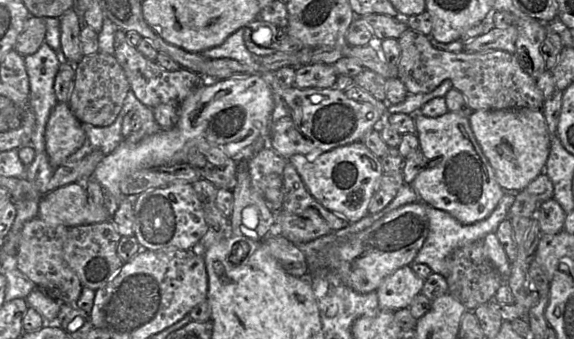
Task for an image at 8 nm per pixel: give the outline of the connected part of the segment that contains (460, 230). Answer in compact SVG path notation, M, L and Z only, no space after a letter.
M505 192L496 208L487 218L468 225L460 223L445 211L424 204L429 220L428 235L413 263L425 264L432 272L441 274L444 278L447 278L449 275L450 254L458 247L484 239L489 233L495 233L498 225L508 219L510 208L515 202L516 193L517 192Z

